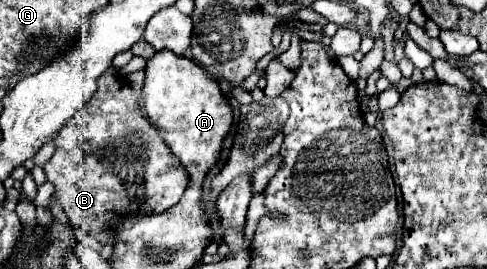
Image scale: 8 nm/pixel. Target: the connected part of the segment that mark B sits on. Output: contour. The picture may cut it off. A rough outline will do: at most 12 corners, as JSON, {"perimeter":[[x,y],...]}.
{"perimeter":[[108,69],[44,165],[68,219],[162,213],[188,173]]}

